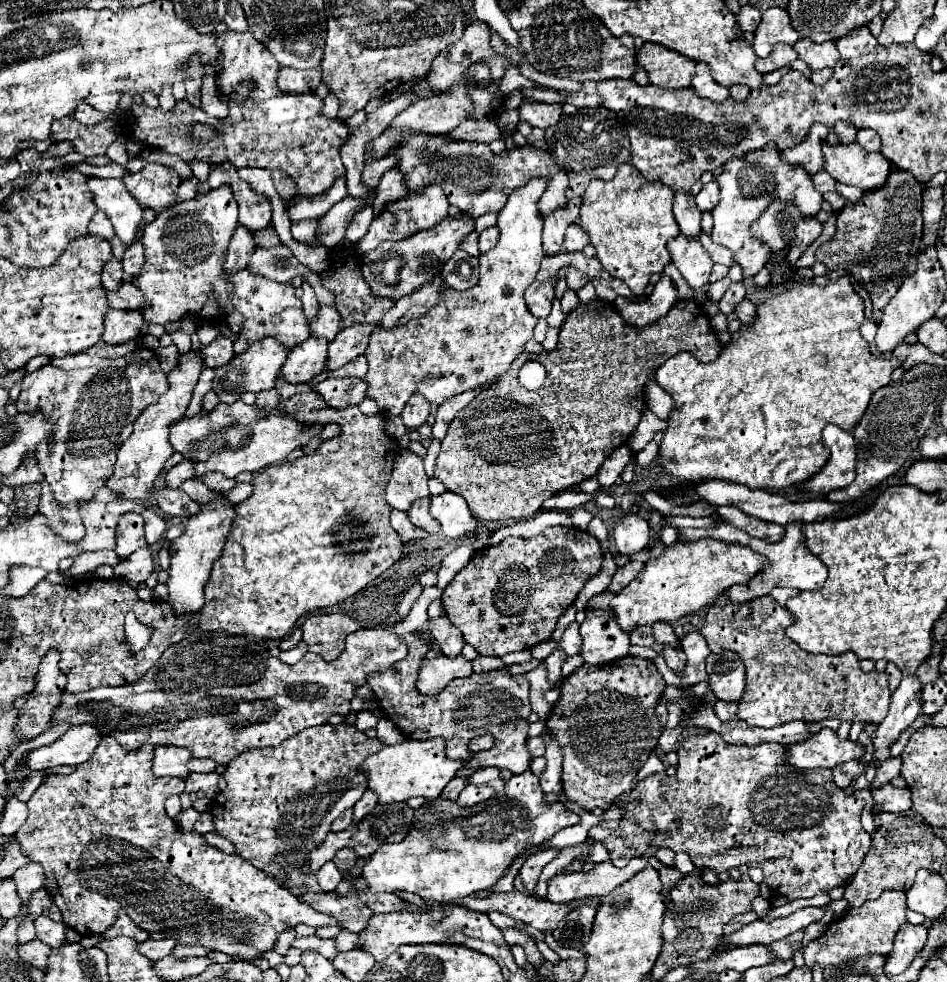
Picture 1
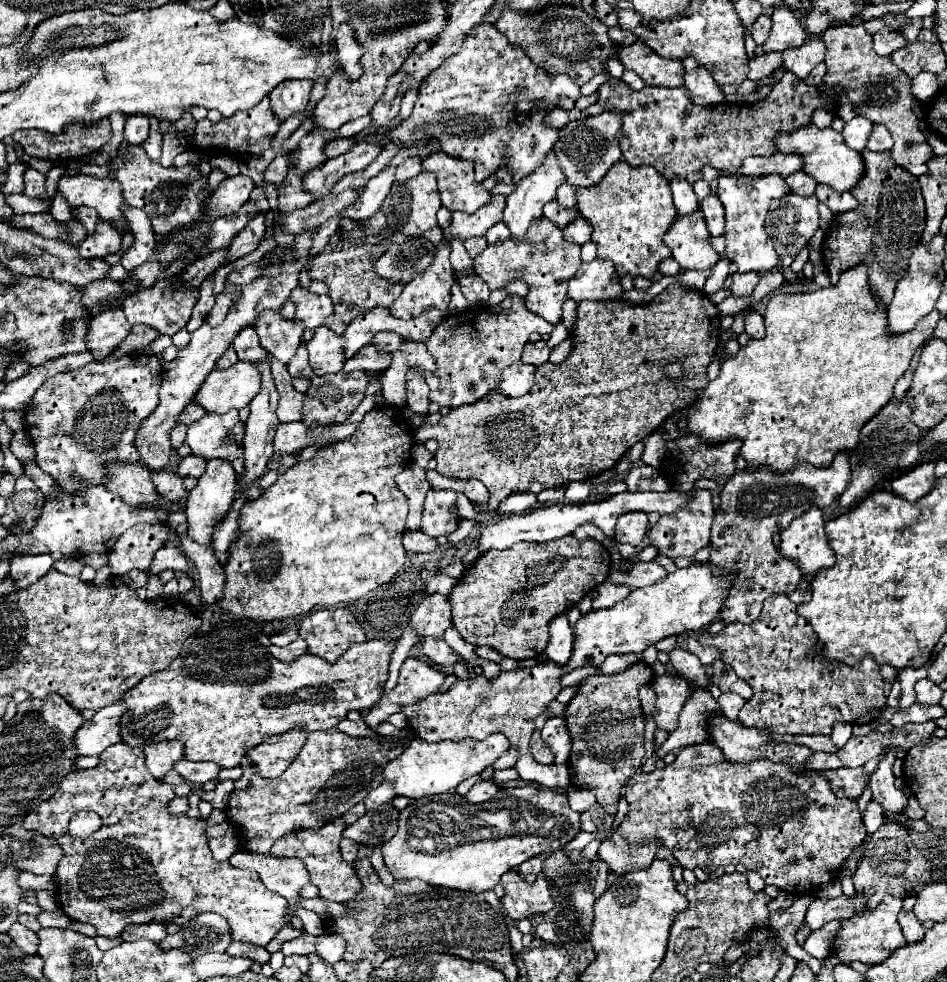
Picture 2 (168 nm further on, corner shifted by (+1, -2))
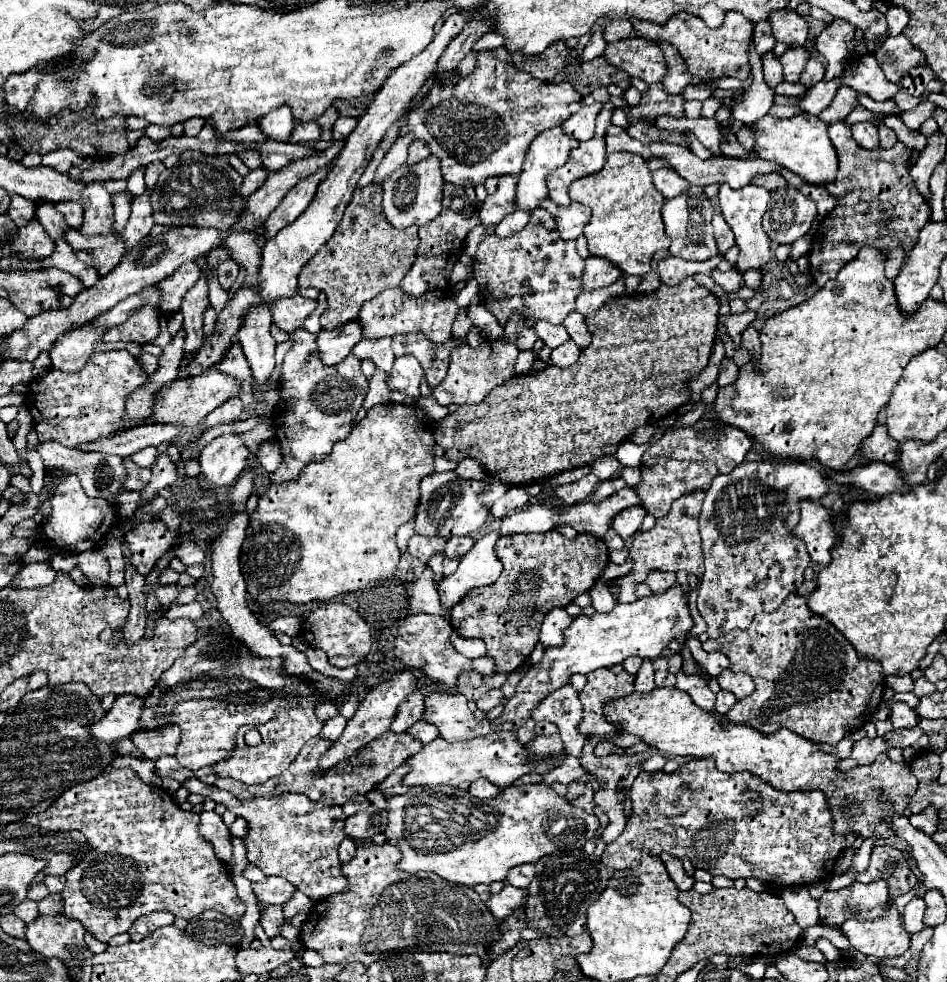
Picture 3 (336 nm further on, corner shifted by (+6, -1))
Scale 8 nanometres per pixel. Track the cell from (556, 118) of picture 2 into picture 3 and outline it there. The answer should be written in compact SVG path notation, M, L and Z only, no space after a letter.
M593 103L587 107L581 107L575 115L571 115L571 119L567 119L561 129L569 135L573 135L577 141L587 141L593 137L595 133L595 119L601 111L603 103Z

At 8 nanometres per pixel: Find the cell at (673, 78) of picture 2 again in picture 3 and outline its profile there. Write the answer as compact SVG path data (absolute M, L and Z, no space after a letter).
M627 37L617 43L609 43L603 57L617 69L639 77L645 83L659 83L665 77L665 57L655 41L643 37Z

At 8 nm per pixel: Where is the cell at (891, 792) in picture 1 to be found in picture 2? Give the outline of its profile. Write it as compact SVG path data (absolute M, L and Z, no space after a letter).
M914 796L908 798L908 804L904 808L904 816L906 818L924 818L924 810L920 808L920 804L918 804L918 800Z

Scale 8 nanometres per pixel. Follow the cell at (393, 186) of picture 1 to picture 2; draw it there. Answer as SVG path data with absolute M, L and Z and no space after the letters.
M414 156L414 158L408 158L404 164L400 164L400 166L396 168L396 182L406 182L406 180L414 178L416 174L420 174L420 172L422 172L420 162L422 162L422 158Z

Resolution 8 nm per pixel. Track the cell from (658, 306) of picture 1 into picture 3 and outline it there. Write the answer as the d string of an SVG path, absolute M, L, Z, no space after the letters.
M731 269L731 271L727 271L727 273L719 273L719 271L711 271L711 277L713 277L713 281L715 283L719 283L725 291L729 291L729 293L735 293L735 291L739 291L743 285L745 285L745 281L743 281L743 273L741 271L737 271L737 269Z

